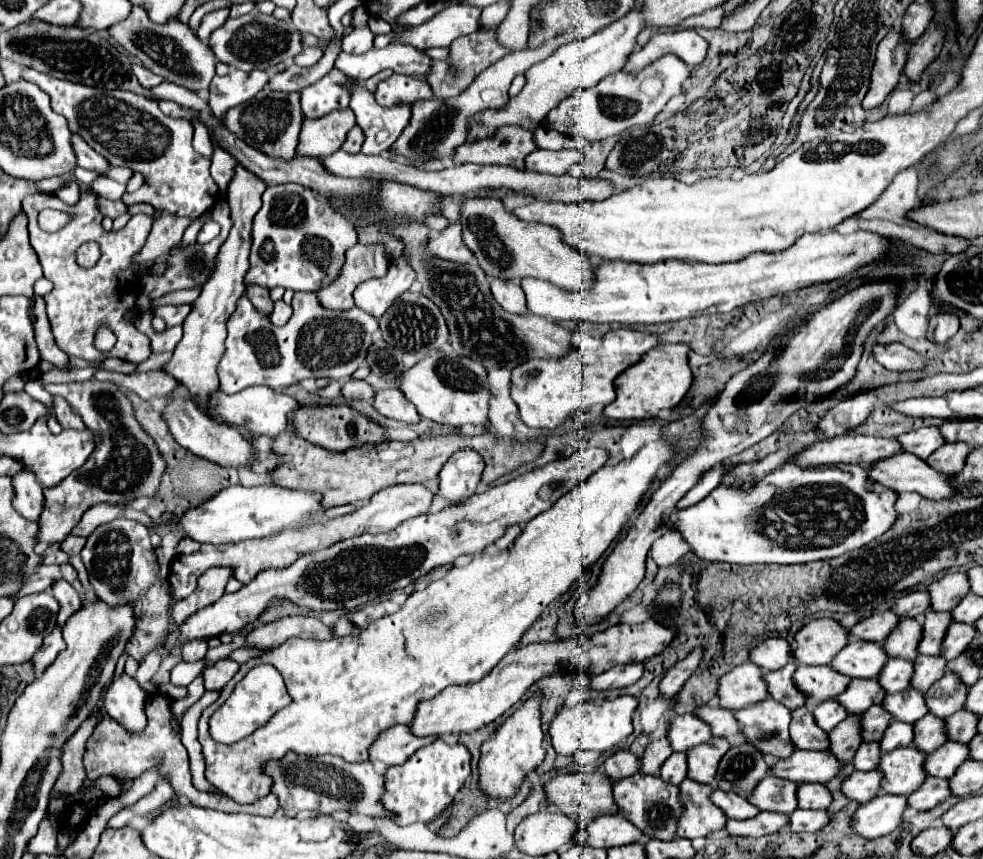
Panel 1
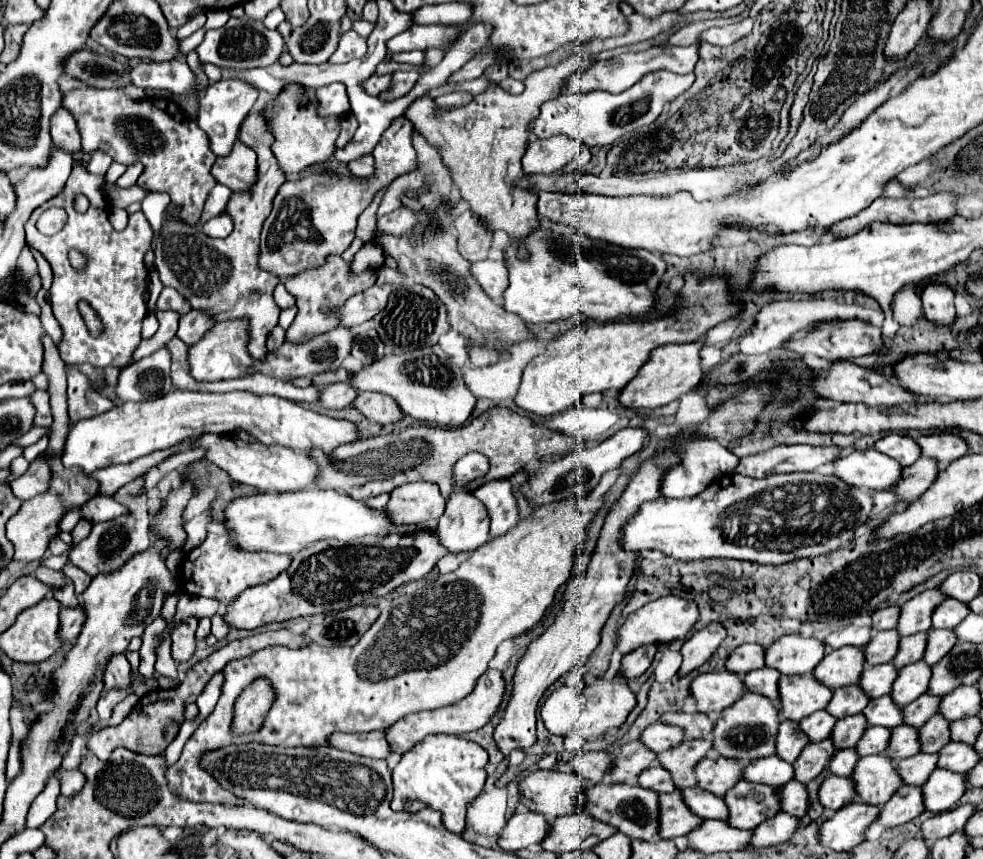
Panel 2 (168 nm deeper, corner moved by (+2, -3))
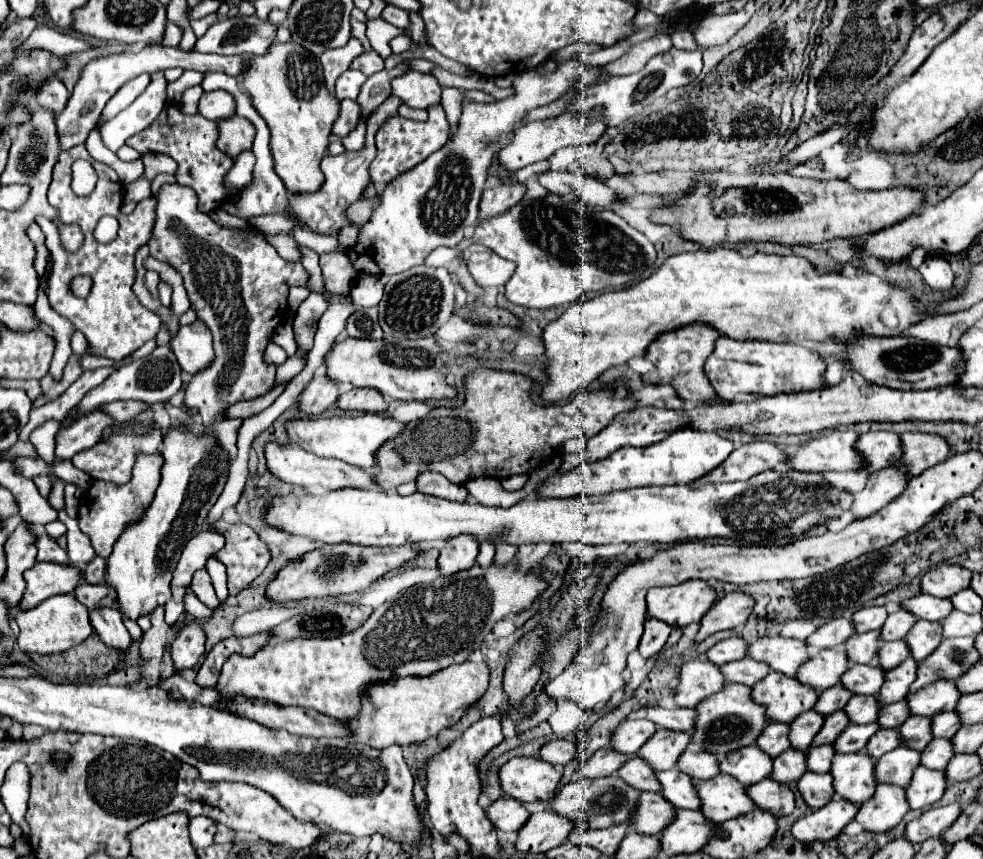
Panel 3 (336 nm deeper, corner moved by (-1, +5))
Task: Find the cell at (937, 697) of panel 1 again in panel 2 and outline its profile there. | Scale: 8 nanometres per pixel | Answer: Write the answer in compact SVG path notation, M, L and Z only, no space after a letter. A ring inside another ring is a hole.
M922 694L920 698L916 698L914 702L910 702L902 708L902 724L920 728L936 712L938 712L938 696Z

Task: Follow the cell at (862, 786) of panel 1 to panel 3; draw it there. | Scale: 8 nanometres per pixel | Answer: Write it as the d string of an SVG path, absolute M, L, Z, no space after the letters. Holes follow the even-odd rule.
M805 772L799 778L797 784L799 792L803 794L803 800L813 808L825 806L833 798L833 776L831 774L815 774L815 772Z

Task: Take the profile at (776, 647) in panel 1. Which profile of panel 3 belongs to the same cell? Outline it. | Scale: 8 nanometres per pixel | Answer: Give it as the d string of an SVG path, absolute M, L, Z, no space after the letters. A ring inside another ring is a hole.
M739 636L735 638L727 638L727 640L721 640L717 642L709 652L707 652L707 658L721 666L721 664L727 664L727 662L733 662L733 660L741 660L741 658L747 658L747 642Z

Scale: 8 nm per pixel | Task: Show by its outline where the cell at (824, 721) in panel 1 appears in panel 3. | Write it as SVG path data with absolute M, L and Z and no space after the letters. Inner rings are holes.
M813 710L797 716L797 720L793 720L793 724L789 724L791 746L799 748L799 750L807 750L815 738L815 734L821 730L821 722L825 722L825 718Z

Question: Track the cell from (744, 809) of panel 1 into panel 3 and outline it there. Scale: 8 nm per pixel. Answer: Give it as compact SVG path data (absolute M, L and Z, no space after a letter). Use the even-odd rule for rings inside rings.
M665 770L657 772L659 782L663 784L663 796L675 806L685 810L701 810L701 800L697 800L697 792L693 792L691 776L685 776L681 770Z

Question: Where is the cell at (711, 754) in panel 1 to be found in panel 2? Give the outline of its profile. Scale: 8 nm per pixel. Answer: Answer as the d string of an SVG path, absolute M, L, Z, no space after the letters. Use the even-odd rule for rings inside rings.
M684 740L656 756L656 762L672 774L676 788L696 786L694 764L710 752L710 740Z

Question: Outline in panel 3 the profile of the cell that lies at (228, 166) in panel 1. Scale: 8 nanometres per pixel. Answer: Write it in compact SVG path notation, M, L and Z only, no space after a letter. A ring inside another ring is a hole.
M213 90L213 92L205 92L199 100L199 114L205 116L207 120L213 122L221 122L227 120L229 116L235 116L235 100L233 96L229 96L229 92L225 90Z

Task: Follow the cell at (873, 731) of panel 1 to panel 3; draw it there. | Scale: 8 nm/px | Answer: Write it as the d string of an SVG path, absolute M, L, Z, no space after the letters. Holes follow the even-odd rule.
M833 712L829 716L825 716L825 724L821 728L821 732L815 736L813 746L821 746L821 744L831 744L833 740L837 740L837 736L847 728L849 720L845 716L845 712Z

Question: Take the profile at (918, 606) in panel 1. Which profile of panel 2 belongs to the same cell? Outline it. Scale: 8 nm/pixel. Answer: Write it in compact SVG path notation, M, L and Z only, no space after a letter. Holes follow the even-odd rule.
M890 606L890 608L882 608L878 612L872 614L872 628L874 630L892 630L896 628L898 622L898 606Z

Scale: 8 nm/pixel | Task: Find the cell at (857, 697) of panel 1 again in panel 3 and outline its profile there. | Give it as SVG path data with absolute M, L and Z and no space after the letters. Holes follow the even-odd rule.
M837 684L837 686L827 688L819 694L819 700L817 700L813 710L821 712L823 716L829 716L837 710L843 710L845 704L851 700L851 696L853 696L853 692L849 692L847 688L841 688L841 684Z

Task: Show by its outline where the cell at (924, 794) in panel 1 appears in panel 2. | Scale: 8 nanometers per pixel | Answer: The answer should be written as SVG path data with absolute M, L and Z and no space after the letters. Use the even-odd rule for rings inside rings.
M902 786L882 806L882 810L878 812L876 822L880 822L884 828L896 828L896 826L902 826L902 824L910 822L920 812L924 812L924 808L922 808L922 790L914 788L914 786Z

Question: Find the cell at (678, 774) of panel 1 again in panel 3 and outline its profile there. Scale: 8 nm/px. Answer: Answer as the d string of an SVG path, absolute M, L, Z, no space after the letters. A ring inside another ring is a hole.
M633 758L627 764L621 766L619 776L633 788L637 790L653 790L661 792L661 784L657 784L657 772L645 764L641 758Z

